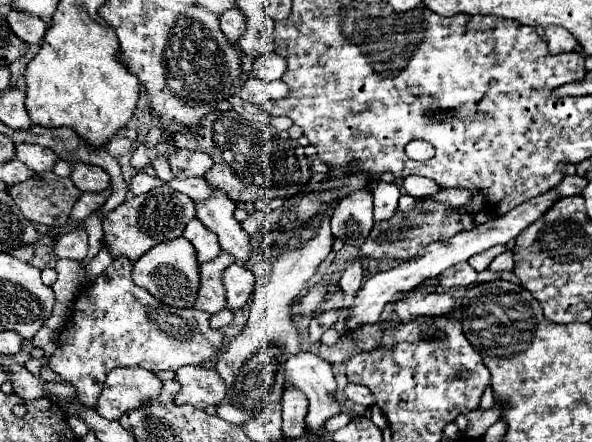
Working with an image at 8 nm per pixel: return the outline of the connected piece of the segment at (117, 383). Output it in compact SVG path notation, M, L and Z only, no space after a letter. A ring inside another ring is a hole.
M117 367L107 373L105 389L95 411L105 419L119 419L127 411L157 401L163 381L143 367Z

